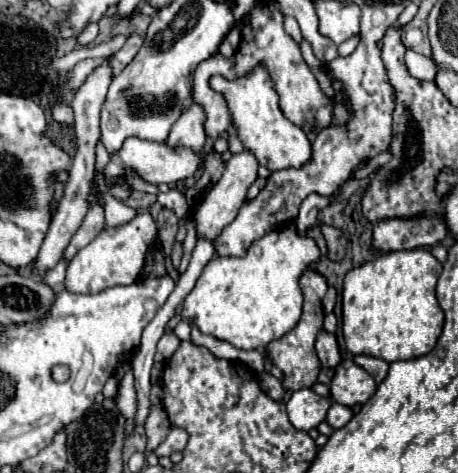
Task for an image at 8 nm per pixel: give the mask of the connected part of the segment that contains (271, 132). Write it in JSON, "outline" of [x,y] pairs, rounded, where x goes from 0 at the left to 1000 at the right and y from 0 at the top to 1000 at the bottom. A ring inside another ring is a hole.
{"outline":[[[559,140],[546,161],[520,169],[489,169],[485,161],[463,161],[459,182],[489,199],[498,228],[507,237],[511,266],[520,275],[520,292],[533,313],[555,321],[559,338],[585,359],[620,359],[620,355],[655,355],[681,338],[681,304],[668,292],[664,275],[620,249],[607,224],[607,199],[594,186],[594,169],[572,140]]]}

